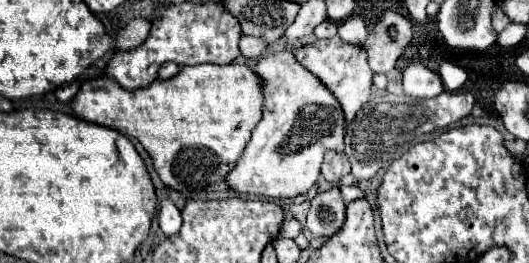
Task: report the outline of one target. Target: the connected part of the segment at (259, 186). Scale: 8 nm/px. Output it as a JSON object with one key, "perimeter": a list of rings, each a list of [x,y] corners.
{"perimeter":[[[276,51],[268,53],[258,59],[254,73],[262,79],[264,89],[264,103],[262,103],[262,119],[252,131],[252,139],[248,141],[242,157],[238,159],[238,165],[224,177],[226,185],[242,195],[258,195],[258,197],[298,197],[306,193],[310,187],[314,187],[320,165],[324,159],[324,153],[328,149],[344,151],[344,117],[338,109],[338,101],[334,101],[334,95],[308,71],[304,69],[292,51]]]}

